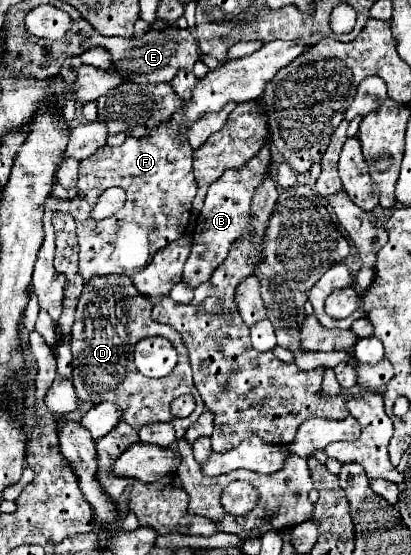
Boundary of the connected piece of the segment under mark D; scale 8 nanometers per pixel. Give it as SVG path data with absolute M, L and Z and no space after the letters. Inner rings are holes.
M107 275L107 277L93 277L77 303L75 311L75 323L71 331L71 351L73 351L73 387L81 401L89 403L103 403L111 401L121 409L121 419L129 423L131 427L145 427L149 423L161 423L171 421L177 437L185 435L187 427L197 421L197 417L203 413L205 403L199 395L199 391L193 385L191 379L191 365L187 357L187 349L181 341L181 335L169 327L161 325L151 319L153 305L149 301L139 301L141 297L135 287L131 285L129 277L119 275ZM161 335L169 339L179 355L179 361L175 369L161 379L151 379L135 369L133 363L133 347L143 337L155 337ZM179 395L193 395L195 397L195 411L191 417L179 419L171 417L171 401Z

